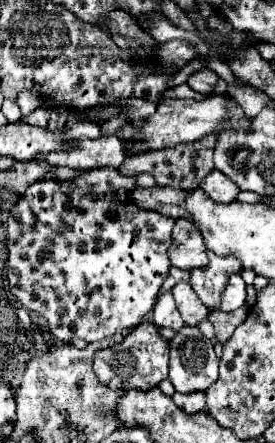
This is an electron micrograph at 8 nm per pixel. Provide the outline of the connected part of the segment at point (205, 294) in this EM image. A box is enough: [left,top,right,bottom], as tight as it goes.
[190,252,240,310]

